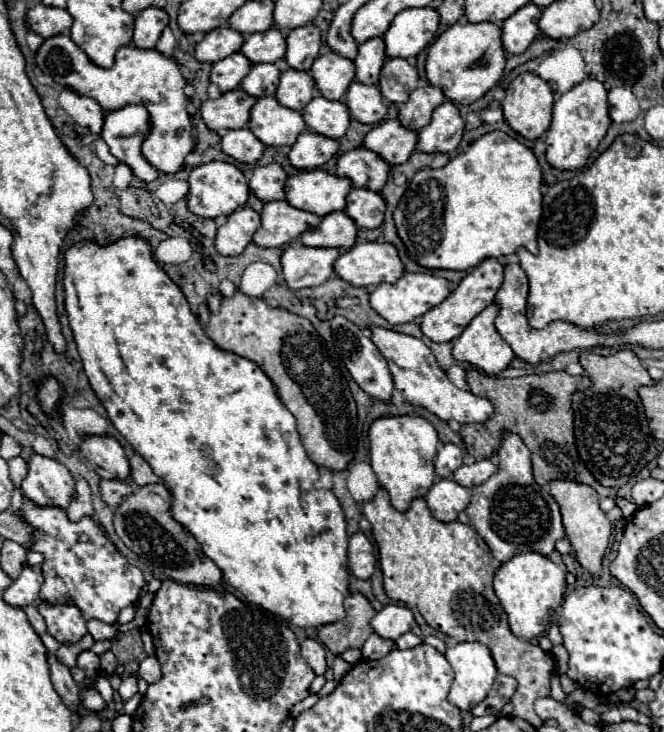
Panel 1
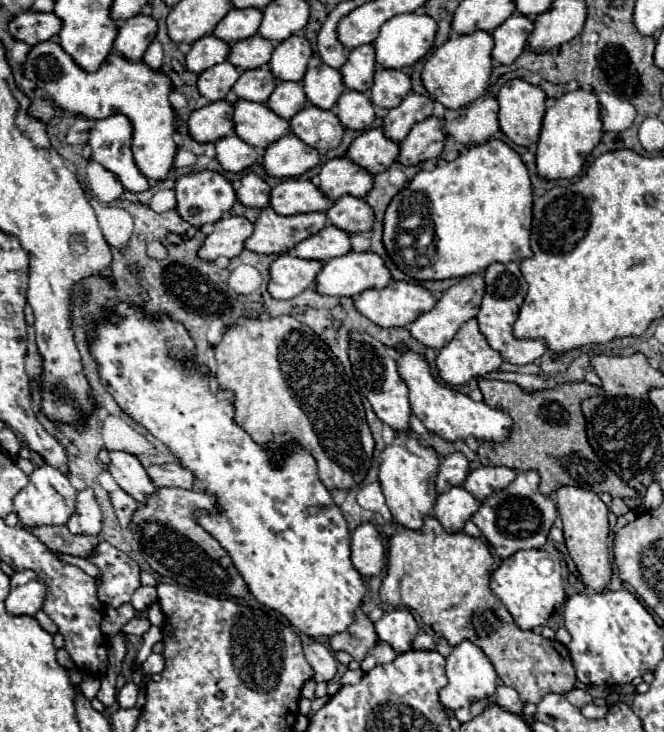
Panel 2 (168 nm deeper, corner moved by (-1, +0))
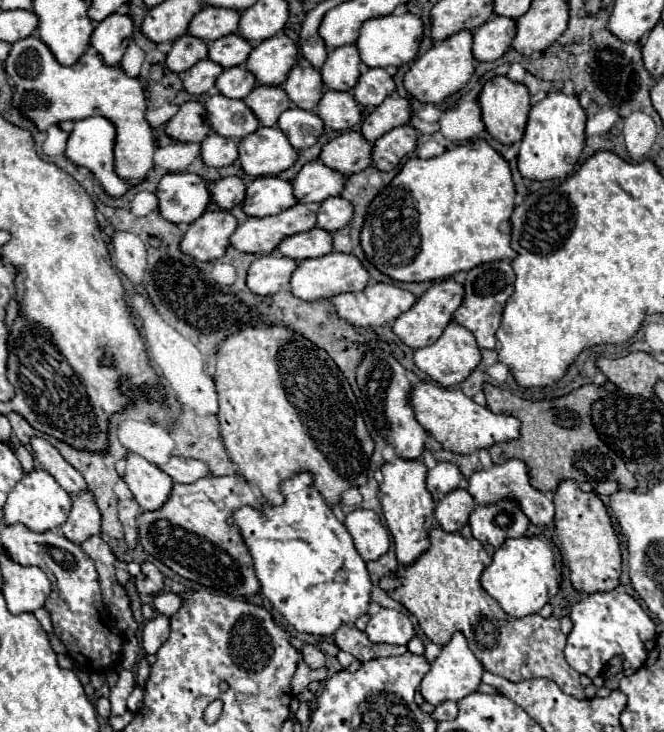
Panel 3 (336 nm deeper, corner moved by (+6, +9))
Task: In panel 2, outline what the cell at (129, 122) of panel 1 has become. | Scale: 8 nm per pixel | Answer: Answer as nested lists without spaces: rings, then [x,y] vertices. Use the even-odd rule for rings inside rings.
[[[113,114],[109,118],[97,120],[93,130],[89,132],[89,146],[91,146],[91,158],[95,162],[99,162],[101,166],[105,166],[109,172],[113,172],[121,184],[131,190],[131,192],[145,192],[149,188],[149,180],[137,170],[137,164],[133,162],[133,152],[129,142],[133,140],[133,126],[129,126],[129,118],[125,118],[123,114]]]

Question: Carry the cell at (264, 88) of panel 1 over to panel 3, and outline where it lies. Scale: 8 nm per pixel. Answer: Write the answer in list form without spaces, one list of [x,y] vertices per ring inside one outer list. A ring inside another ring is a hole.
[[[240,65],[226,69],[216,81],[218,91],[230,99],[244,99],[254,89],[254,85],[256,85],[254,75]]]

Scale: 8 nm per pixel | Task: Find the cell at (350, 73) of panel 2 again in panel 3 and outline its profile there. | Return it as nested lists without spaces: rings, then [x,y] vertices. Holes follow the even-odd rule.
[[[344,45],[330,51],[326,63],[320,67],[320,75],[326,89],[350,93],[360,77],[360,55],[356,45]]]

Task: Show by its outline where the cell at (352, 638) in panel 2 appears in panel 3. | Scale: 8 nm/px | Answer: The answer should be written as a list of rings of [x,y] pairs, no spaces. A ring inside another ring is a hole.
[[[342,625],[336,633],[334,633],[334,641],[340,647],[340,651],[346,651],[350,655],[354,655],[360,663],[366,663],[370,659],[378,659],[378,657],[390,657],[390,655],[402,655],[408,649],[400,647],[400,645],[378,645],[372,643],[366,633],[358,631],[354,625]]]

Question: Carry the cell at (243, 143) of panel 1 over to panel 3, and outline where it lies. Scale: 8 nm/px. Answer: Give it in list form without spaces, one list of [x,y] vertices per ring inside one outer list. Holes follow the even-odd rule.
[[[210,133],[202,143],[200,143],[202,151],[200,157],[208,167],[226,167],[230,163],[234,163],[238,159],[238,149],[236,149],[236,141],[234,139],[226,139],[218,133]]]

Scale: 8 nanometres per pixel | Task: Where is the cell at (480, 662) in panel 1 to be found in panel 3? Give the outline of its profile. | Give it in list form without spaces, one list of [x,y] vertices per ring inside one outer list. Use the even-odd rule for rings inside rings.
[[[454,633],[454,637],[450,639],[448,645],[442,647],[442,653],[436,657],[436,661],[430,665],[430,671],[424,675],[422,683],[420,683],[420,693],[422,697],[432,703],[432,705],[440,705],[444,701],[454,701],[458,703],[460,699],[464,699],[466,695],[470,695],[472,691],[478,689],[480,677],[482,677],[482,663],[474,657],[474,653],[470,651],[466,639],[462,633]]]

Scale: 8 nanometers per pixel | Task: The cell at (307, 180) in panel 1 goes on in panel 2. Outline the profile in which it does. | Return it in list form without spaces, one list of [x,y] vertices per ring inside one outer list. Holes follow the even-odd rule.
[[[291,178],[271,190],[269,206],[277,214],[291,216],[301,212],[327,212],[333,202],[329,202],[329,198],[325,198],[325,194],[321,194],[311,180]]]

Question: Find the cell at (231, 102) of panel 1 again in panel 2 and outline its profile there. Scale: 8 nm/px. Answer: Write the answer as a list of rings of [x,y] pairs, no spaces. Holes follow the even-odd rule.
[[[227,100],[211,102],[189,118],[189,134],[197,142],[215,142],[233,134],[233,106]]]

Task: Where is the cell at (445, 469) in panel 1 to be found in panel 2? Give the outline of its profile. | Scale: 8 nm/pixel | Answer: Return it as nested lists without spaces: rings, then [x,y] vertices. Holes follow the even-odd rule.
[[[453,452],[449,456],[443,456],[439,474],[437,474],[437,492],[443,492],[453,486],[461,486],[467,472],[469,472],[469,462],[467,462],[465,454]]]

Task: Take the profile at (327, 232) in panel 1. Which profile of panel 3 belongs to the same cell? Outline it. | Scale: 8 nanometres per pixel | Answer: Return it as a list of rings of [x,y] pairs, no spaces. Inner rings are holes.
[[[314,227],[310,231],[286,237],[278,245],[278,251],[284,257],[290,257],[294,261],[310,259],[310,257],[322,257],[322,255],[332,251],[332,237],[330,237],[328,231],[324,231],[320,227]]]

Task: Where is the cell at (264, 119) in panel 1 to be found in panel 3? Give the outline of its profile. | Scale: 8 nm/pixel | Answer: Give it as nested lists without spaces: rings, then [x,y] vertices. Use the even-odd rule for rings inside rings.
[[[212,95],[206,99],[204,107],[206,107],[208,125],[222,137],[242,139],[260,127],[250,107],[240,99]]]

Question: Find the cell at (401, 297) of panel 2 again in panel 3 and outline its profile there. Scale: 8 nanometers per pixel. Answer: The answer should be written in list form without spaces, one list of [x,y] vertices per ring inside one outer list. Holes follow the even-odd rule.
[[[372,283],[358,293],[340,293],[330,299],[338,317],[354,327],[380,327],[408,311],[416,297],[392,283]]]

